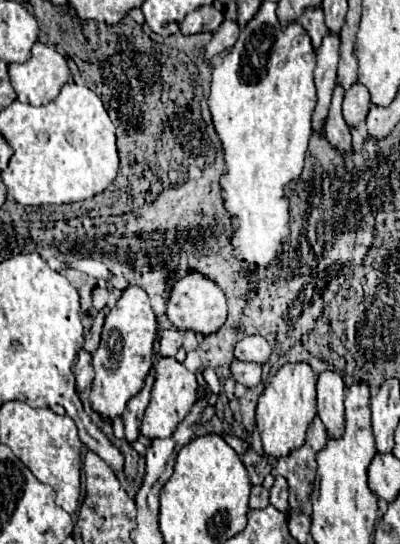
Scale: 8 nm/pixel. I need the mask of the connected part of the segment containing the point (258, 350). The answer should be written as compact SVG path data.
M244 336L242 340L238 340L236 348L234 348L234 356L238 360L244 362L258 362L264 364L270 358L270 346L262 336Z

